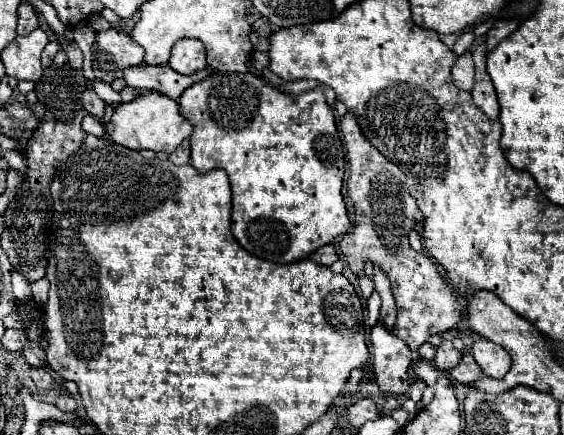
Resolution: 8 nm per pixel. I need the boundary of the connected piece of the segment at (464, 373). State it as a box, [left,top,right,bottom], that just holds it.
[449,354,485,384]

